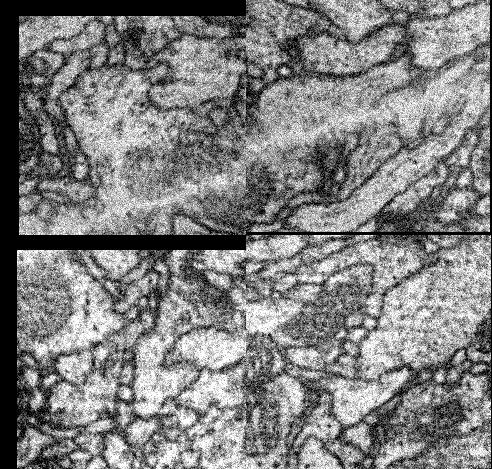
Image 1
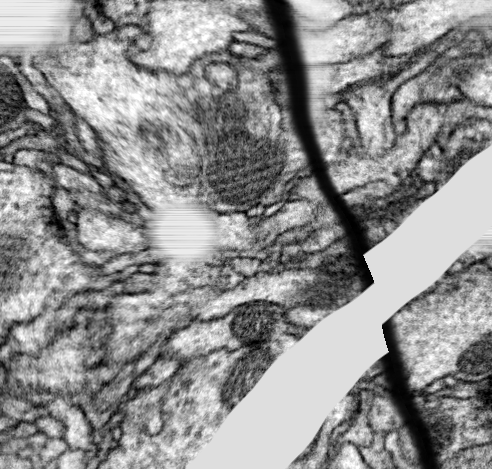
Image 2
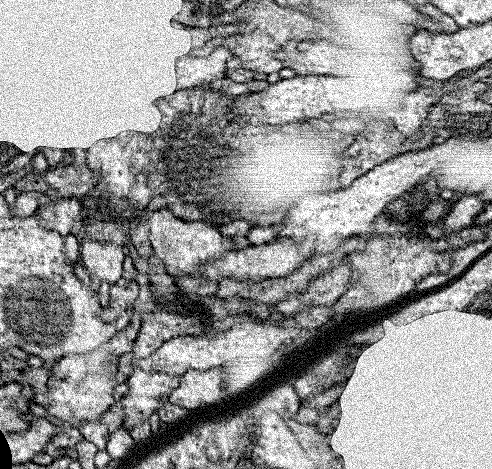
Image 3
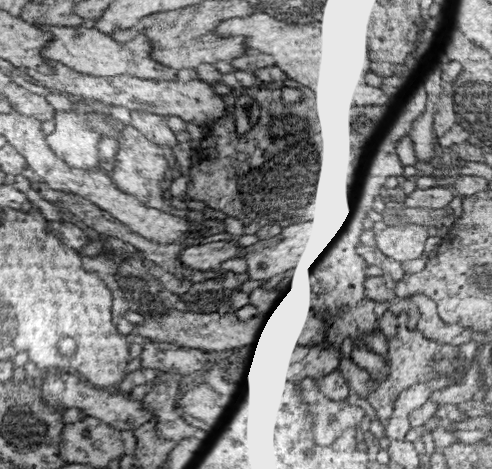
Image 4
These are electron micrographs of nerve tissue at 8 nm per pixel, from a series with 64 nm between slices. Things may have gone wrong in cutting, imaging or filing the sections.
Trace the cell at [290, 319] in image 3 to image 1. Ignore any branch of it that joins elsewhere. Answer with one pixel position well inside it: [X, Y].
[307, 294]

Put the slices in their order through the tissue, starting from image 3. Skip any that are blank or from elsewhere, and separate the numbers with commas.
3, 1, 2, 4

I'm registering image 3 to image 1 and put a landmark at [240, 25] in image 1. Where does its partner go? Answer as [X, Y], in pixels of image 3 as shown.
[224, 13]

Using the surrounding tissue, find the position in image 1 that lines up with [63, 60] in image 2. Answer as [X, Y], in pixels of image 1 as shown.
[89, 96]

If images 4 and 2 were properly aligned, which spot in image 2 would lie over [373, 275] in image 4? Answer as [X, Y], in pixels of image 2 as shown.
[152, 271]

